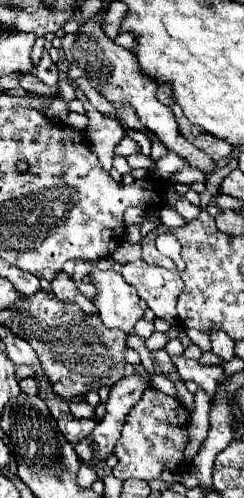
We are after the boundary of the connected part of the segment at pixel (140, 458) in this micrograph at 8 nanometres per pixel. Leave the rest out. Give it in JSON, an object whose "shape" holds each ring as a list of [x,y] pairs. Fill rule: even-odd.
{"shape":[[[147,387],[141,401],[129,411],[129,417],[125,419],[123,433],[114,449],[118,462],[113,467],[113,475],[121,481],[131,477],[151,481],[159,479],[163,469],[183,471],[181,467],[187,463],[185,449],[189,443],[189,417],[191,413],[175,397]]]}

